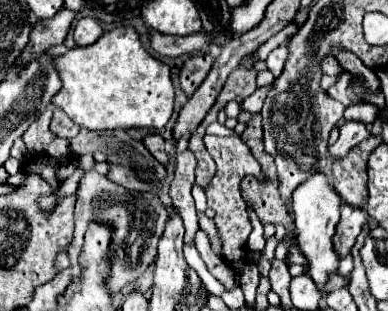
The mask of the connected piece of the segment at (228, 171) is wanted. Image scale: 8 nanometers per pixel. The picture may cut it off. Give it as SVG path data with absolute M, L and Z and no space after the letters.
M206 136L204 144L216 162L216 176L210 180L210 184L204 188L204 192L208 198L208 208L212 208L216 212L214 222L220 232L220 240L222 240L222 256L232 268L242 270L244 264L248 262L246 240L252 232L252 224L250 224L246 204L240 196L240 180L244 176L260 176L262 168L258 164L258 160L254 158L254 154L250 152L250 148L240 140L240 136L224 136L224 138L222 136Z

